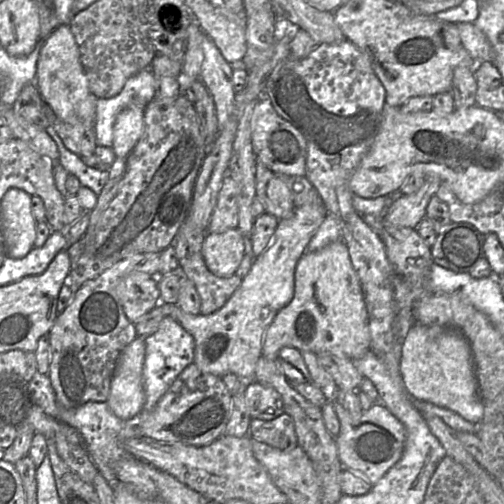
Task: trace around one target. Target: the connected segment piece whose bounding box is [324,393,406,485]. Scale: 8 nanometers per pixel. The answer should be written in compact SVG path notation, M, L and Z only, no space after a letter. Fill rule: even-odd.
M324 393L333 402L335 413L340 422L340 431L335 437L338 457L344 468L366 478L372 485L377 483L402 456L406 440L403 424L385 407L376 402L361 414L351 415L336 400Z

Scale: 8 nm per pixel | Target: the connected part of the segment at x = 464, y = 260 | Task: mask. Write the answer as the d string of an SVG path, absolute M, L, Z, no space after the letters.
M466 222L446 225L431 247L433 261L455 272L470 272L485 256L485 235Z

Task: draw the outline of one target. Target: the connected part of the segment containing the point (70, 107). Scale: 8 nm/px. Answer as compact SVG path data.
M59 25L45 40L37 63L35 84L45 103L59 119L71 125L82 124L94 128L98 98L89 90L70 25Z

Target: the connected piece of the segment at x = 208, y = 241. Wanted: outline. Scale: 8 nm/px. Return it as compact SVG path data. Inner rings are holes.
M229 229L222 233L206 231L202 254L206 266L216 276L234 275L245 253L245 238L238 229Z

